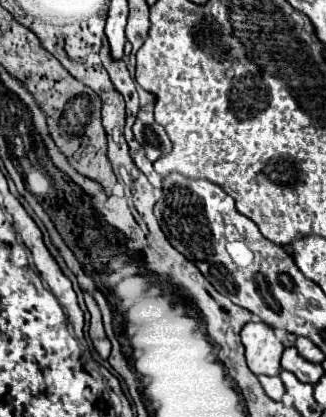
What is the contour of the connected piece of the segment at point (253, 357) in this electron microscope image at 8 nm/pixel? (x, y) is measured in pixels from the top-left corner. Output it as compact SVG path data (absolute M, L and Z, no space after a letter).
M249 321L241 329L241 343L245 345L247 365L255 375L279 375L283 343L275 337L273 329L265 323Z

